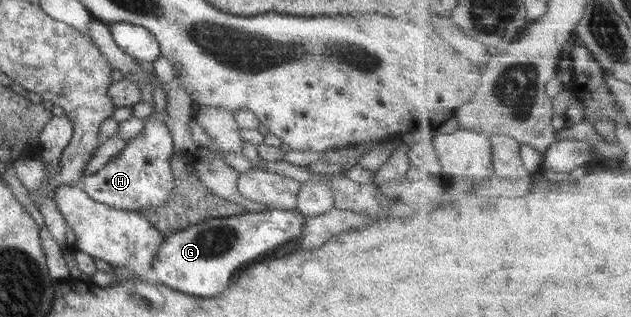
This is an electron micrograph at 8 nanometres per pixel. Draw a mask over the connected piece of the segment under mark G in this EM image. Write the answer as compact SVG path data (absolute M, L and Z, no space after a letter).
M266 209L229 217L216 217L164 235L150 266L150 279L172 290L200 298L225 292L234 272L260 254L278 248L302 234L305 217L298 211Z

